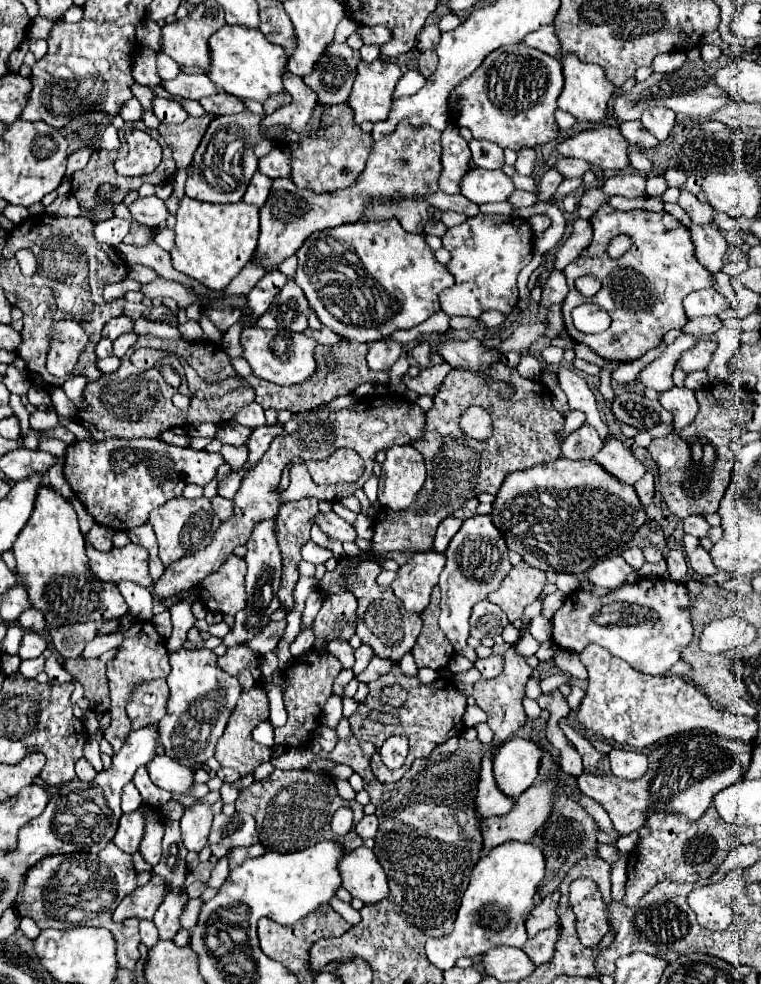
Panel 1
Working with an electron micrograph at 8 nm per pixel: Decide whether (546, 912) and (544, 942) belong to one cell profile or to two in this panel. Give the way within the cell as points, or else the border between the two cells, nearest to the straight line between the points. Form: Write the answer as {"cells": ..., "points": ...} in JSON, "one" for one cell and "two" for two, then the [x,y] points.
{"cells":"two","points":[[529,937],[537,936],[542,930],[550,929],[553,925],[559,923]]}

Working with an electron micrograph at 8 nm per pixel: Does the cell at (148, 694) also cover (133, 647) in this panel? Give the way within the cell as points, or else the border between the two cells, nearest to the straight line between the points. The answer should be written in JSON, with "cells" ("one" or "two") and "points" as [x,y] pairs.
{"cells":"two","points":[[133,729],[126,710],[131,695],[143,683],[148,683],[155,679],[166,679]]}

